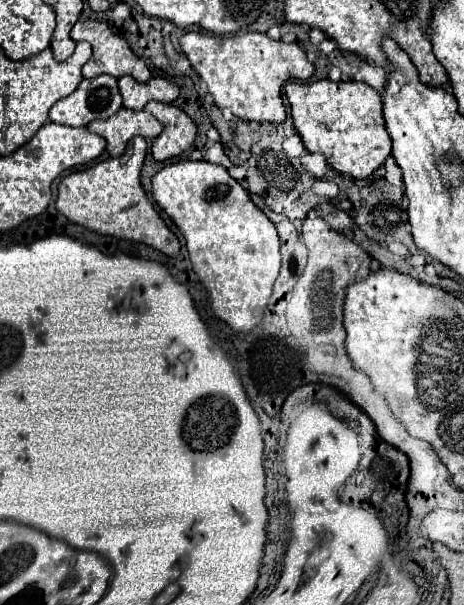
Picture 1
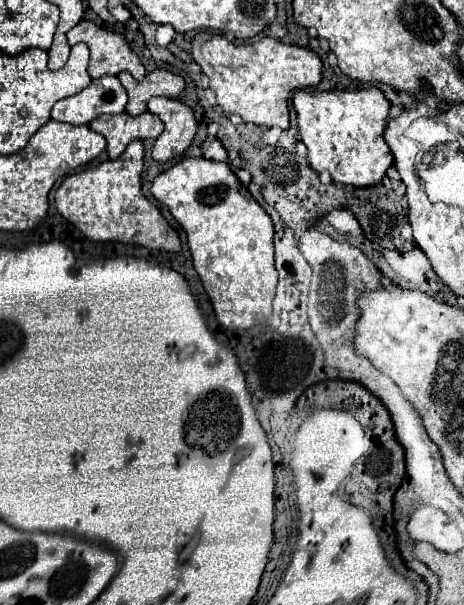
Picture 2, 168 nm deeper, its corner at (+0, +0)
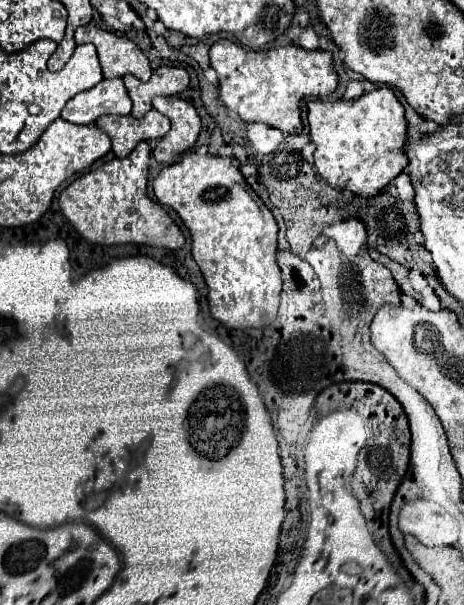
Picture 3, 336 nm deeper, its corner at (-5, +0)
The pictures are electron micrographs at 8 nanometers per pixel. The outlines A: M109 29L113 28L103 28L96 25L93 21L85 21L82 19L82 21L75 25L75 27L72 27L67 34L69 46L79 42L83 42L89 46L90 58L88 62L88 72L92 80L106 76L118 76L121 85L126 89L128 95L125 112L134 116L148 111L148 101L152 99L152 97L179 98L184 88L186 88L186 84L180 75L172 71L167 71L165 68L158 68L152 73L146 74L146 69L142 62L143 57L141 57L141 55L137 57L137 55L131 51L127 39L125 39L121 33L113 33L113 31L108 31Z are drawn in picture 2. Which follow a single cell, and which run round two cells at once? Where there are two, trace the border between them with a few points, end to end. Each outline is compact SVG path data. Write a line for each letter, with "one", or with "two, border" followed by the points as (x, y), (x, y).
A: two, border (146, 74), (141, 79), (136, 79), (127, 71), (123, 71), (118, 76)

